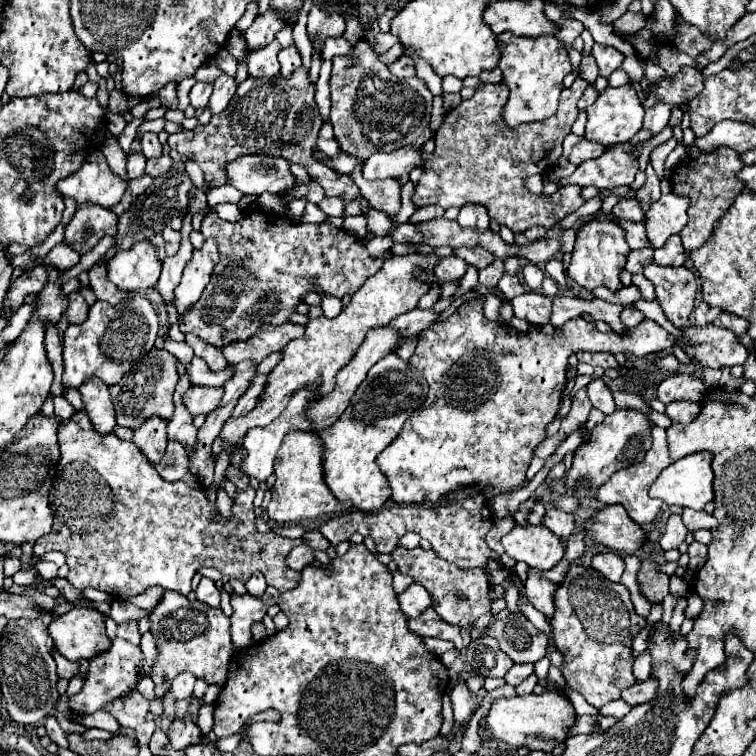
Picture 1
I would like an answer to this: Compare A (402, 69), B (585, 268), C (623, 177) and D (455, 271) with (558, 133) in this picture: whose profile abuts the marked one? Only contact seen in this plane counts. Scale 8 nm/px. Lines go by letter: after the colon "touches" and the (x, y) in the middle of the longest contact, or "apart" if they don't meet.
A: apart
B: apart
C: touches (573, 184)
D: apart

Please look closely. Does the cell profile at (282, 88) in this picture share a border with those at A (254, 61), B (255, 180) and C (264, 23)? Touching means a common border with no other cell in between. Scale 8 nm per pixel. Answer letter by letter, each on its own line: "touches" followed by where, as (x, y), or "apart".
A: touches (263, 77)
B: touches (249, 155)
C: apart

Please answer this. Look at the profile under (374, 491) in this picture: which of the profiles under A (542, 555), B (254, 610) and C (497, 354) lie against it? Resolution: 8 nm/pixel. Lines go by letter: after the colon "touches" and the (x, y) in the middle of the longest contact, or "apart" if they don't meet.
A: apart
B: apart
C: touches (401, 427)

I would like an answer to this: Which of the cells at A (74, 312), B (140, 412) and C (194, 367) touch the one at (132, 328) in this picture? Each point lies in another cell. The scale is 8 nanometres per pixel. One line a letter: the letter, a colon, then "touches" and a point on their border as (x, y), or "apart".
A: touches (84, 320)
B: touches (131, 367)
C: apart

